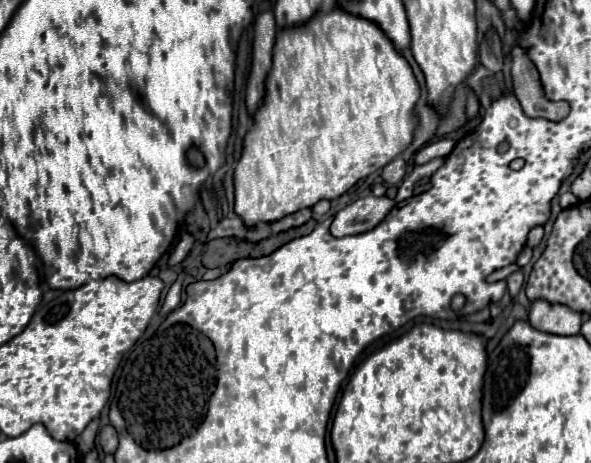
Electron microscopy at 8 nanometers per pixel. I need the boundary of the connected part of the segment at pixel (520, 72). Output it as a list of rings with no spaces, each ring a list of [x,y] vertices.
[[[518,42],[512,48],[512,84],[518,102],[522,104],[524,112],[530,112],[532,118],[560,122],[568,116],[570,106],[566,102],[552,102],[544,96],[534,62],[530,60],[526,48],[522,48]]]

